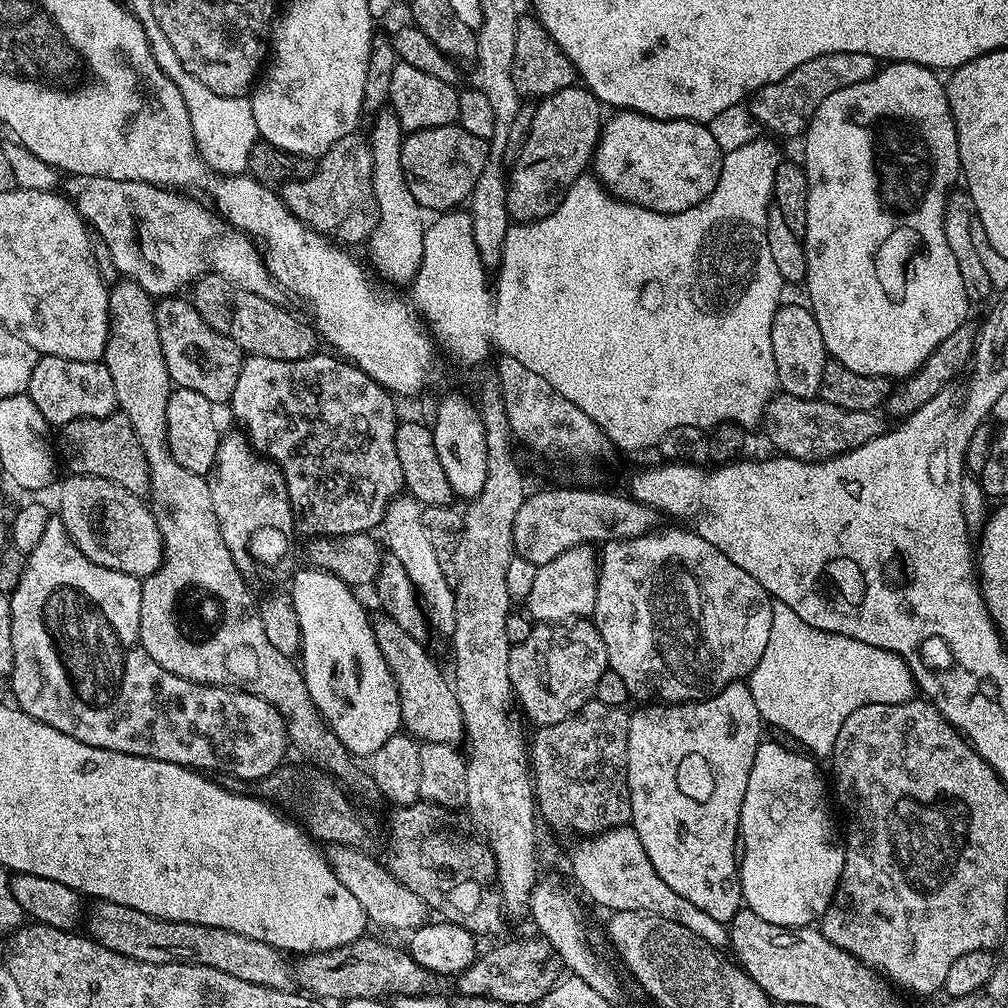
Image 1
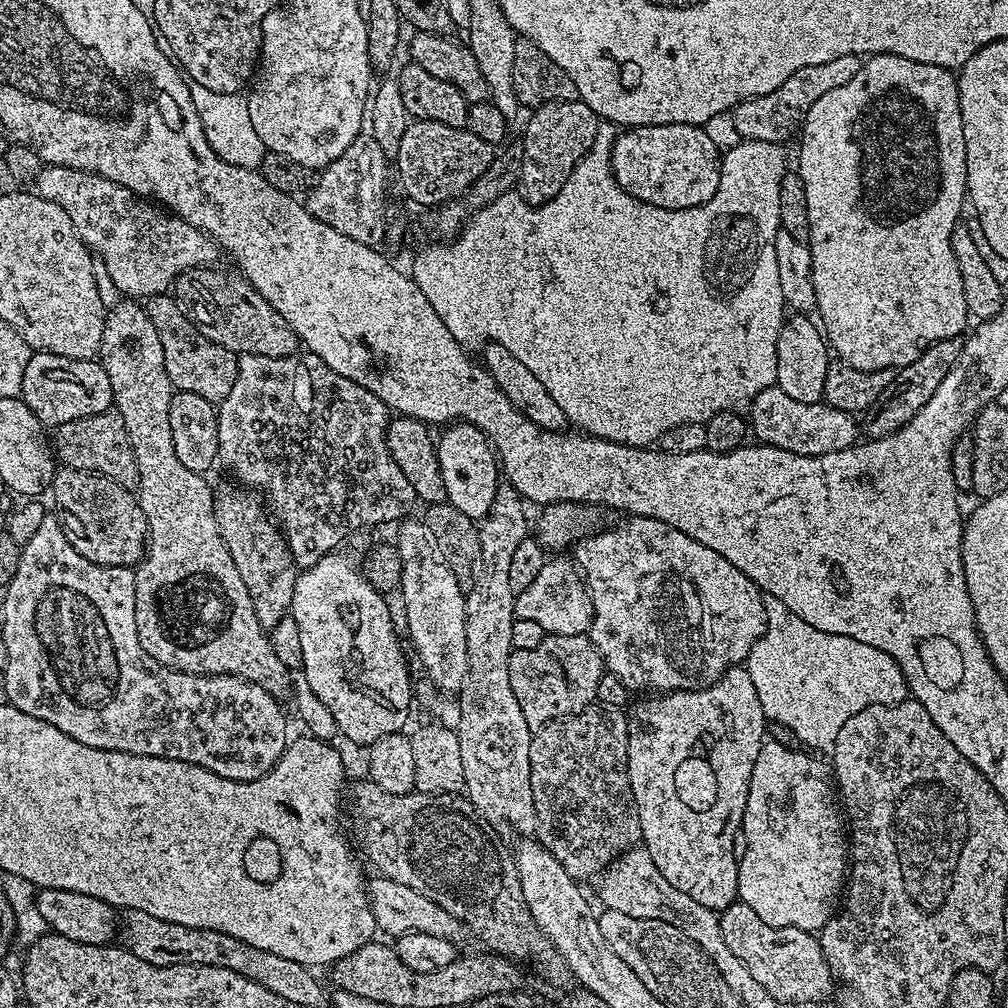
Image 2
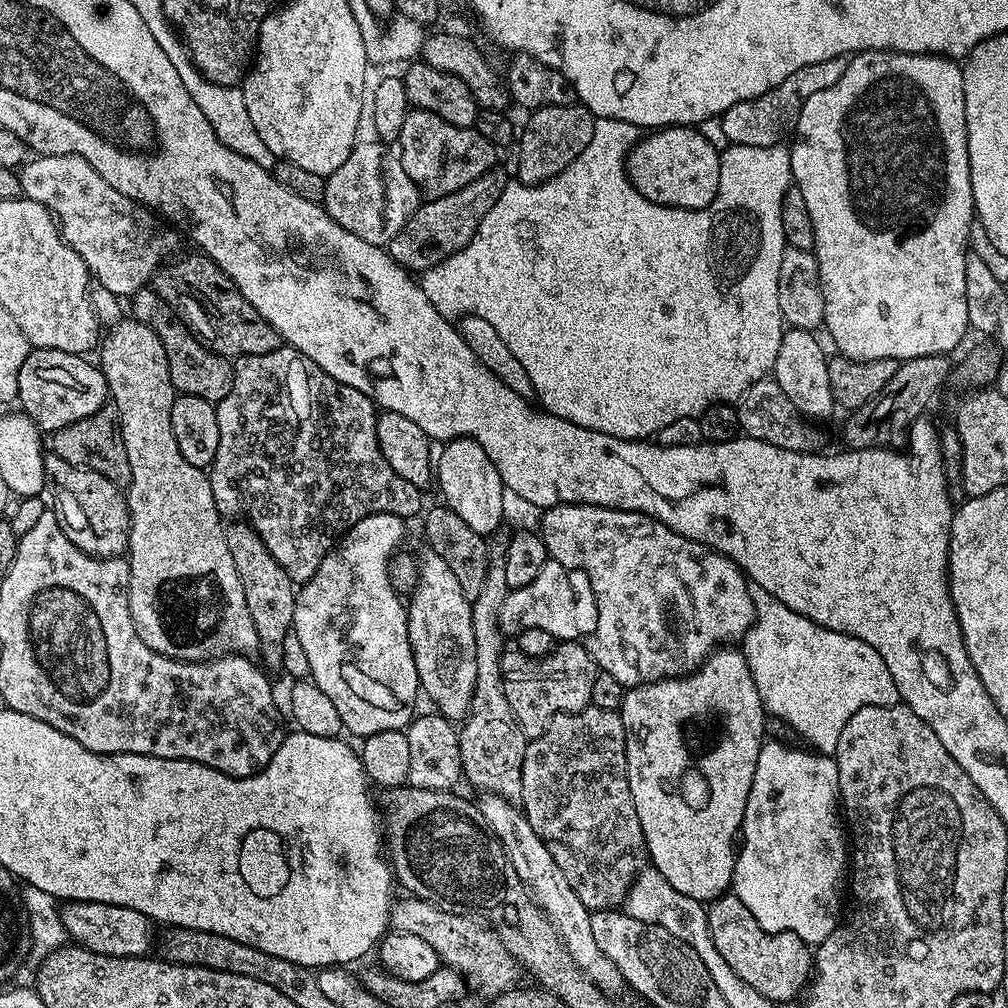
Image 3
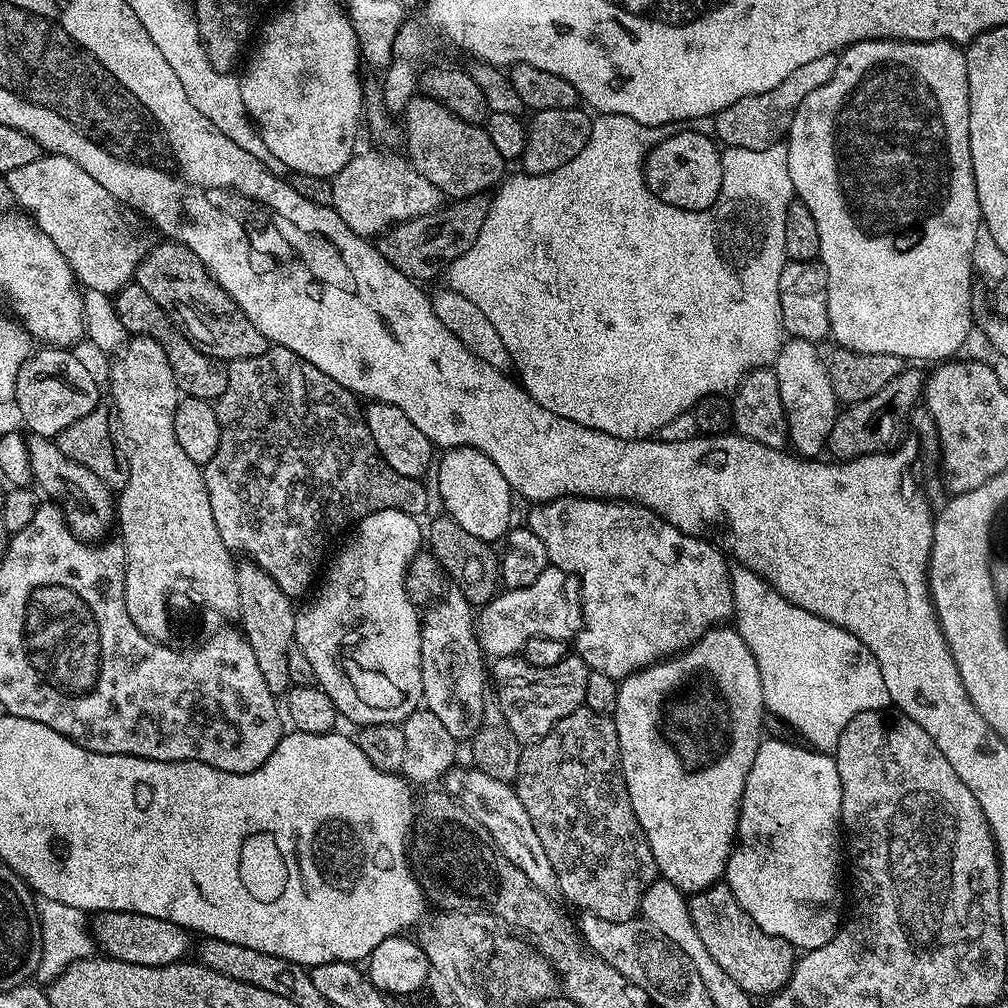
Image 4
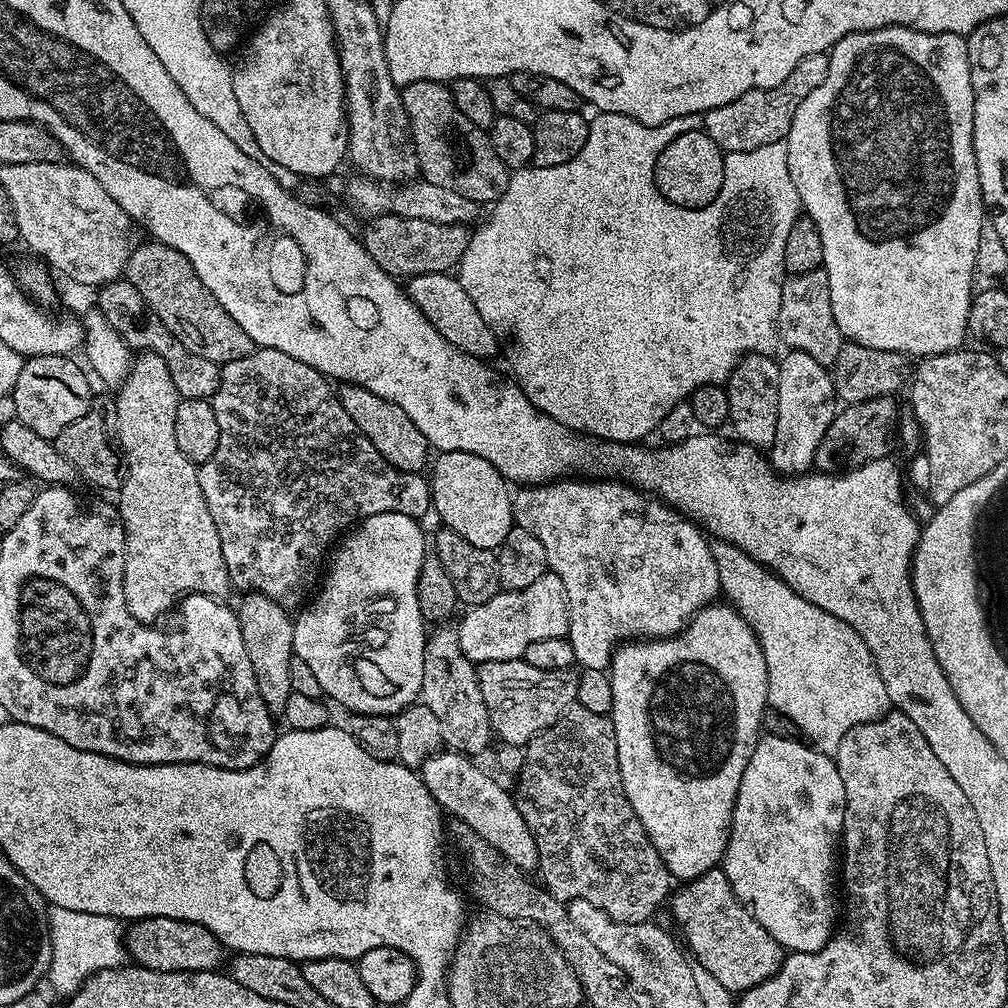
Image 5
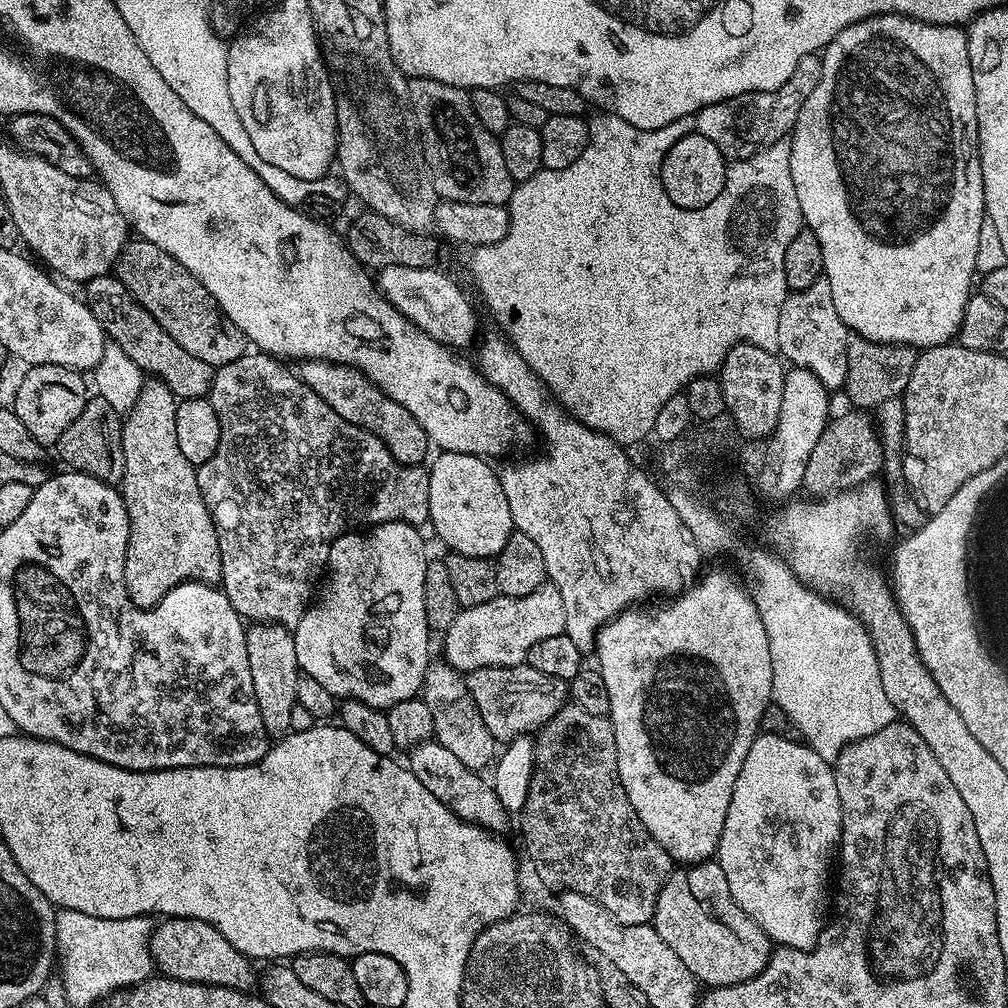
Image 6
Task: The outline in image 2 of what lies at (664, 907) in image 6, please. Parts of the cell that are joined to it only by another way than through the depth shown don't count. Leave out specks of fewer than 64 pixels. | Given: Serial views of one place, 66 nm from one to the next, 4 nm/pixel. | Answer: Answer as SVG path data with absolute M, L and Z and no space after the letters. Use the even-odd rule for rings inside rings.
M739 902L724 909L719 917L726 946L730 946L730 951L750 969L750 975L774 999L785 1005L816 1004L831 994L834 973L824 957L819 939L813 933L794 926L770 926L762 922L750 906Z

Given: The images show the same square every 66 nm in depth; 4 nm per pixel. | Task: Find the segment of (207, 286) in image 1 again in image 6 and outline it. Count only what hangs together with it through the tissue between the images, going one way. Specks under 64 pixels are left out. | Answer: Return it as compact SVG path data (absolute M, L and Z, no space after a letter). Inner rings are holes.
M139 238L129 239L120 251L114 269L116 277L132 292L137 302L155 318L158 326L182 346L182 350L190 350L194 358L202 358L202 362L213 366L229 364L245 355L250 345L242 330L234 326L224 311L218 306L216 299L166 250L158 250L154 242L146 242Z

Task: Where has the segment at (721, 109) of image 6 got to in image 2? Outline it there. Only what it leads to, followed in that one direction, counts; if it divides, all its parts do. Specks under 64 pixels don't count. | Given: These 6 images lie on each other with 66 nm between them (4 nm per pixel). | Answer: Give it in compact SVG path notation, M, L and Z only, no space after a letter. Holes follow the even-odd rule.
M843 56L833 58L831 62L822 62L822 66L806 66L802 70L794 70L778 90L770 90L770 94L755 96L749 100L743 100L737 104L730 113L732 124L736 127L737 137L746 140L761 140L762 142L774 142L784 144L788 139L799 133L806 114L822 94L835 90L837 86L846 86L854 74L858 74L861 57Z

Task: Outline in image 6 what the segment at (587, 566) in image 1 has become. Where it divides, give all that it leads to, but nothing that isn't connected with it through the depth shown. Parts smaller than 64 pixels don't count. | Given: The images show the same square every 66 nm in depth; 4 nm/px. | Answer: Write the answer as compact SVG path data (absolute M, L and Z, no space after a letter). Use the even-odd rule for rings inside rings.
M545 582L534 594L525 596L495 596L482 606L461 608L454 622L443 633L443 659L462 673L470 673L479 668L515 668L523 665L528 659L530 646L542 642L542 638L554 638L554 634L564 634L566 626L566 606L562 606L562 594L550 582Z

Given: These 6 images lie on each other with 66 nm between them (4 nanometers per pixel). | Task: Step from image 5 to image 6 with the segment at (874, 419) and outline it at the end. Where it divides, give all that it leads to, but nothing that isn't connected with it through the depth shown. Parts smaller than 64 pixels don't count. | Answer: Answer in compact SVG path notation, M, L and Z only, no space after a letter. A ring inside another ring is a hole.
M847 410L841 416L833 415L828 421L828 425L822 430L818 438L814 451L806 462L806 474L804 475L803 491L809 497L819 498L821 496L833 496L836 492L845 492L851 488L856 488L859 484L873 479L877 475L880 464L883 463L883 445L878 439L877 429L874 427L874 420L867 411Z

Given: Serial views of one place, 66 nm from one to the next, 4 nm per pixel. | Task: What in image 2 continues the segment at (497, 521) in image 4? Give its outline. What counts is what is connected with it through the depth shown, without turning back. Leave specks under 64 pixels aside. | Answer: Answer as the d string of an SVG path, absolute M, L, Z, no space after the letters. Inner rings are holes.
M453 422L443 429L435 441L438 466L442 470L442 482L446 482L447 503L458 506L462 514L474 521L488 515L498 487L498 461L488 436L478 426Z

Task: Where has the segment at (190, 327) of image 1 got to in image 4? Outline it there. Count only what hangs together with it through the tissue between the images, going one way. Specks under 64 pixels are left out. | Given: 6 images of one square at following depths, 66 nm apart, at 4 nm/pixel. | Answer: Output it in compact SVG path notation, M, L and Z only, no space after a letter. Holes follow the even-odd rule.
M129 282L125 288L121 288L114 296L116 312L121 319L122 326L132 336L149 336L166 350L166 358L170 358L170 370L174 370L177 389L184 396L202 398L209 402L219 400L222 390L226 390L228 381L227 367L221 361L215 360L213 356L207 356L204 349L196 347L185 333L177 328L176 323L142 290L142 286L135 282Z

